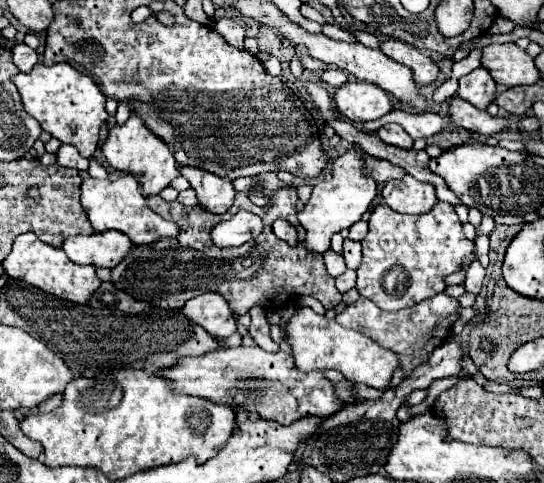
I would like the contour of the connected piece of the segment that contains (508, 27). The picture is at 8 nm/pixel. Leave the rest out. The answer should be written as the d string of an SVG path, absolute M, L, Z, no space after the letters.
M501 16L496 18L496 21L492 24L492 27L488 30L491 35L494 34L507 34L510 33L515 28L512 21L508 19L503 19Z

